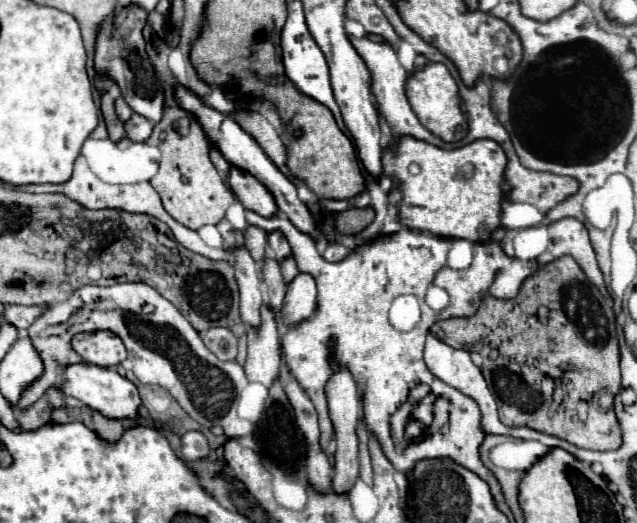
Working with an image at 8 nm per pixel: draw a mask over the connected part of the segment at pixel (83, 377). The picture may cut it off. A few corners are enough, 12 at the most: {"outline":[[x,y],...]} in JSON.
{"outline":[[70,365],[60,387],[108,419],[136,419],[138,387],[114,367]]}

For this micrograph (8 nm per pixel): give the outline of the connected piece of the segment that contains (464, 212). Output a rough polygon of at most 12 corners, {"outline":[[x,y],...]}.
{"outline":[[492,139],[382,155],[400,223],[472,243],[500,227],[506,163]]}

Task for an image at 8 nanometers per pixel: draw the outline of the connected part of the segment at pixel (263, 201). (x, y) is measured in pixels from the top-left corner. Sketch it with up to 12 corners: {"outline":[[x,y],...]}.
{"outline":[[230,167],[228,187],[246,209],[262,217],[278,211],[254,175]]}

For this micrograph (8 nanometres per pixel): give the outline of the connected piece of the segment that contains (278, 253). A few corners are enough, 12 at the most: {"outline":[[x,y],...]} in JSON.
{"outline":[[280,231],[268,233],[270,253],[276,261],[290,255],[290,245]]}

